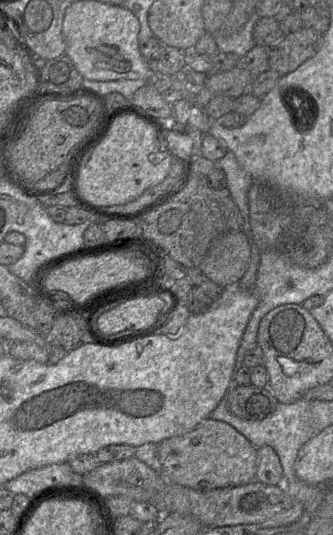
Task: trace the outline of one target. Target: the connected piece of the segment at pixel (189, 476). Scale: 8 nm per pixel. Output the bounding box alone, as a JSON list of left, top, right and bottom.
[158,419,257,489]

